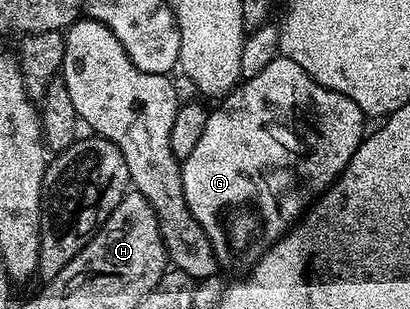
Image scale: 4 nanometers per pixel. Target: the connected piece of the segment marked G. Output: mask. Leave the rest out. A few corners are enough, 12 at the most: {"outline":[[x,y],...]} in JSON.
{"outline":[[276,55],[182,161],[217,265],[252,265],[346,170],[364,112]]}

